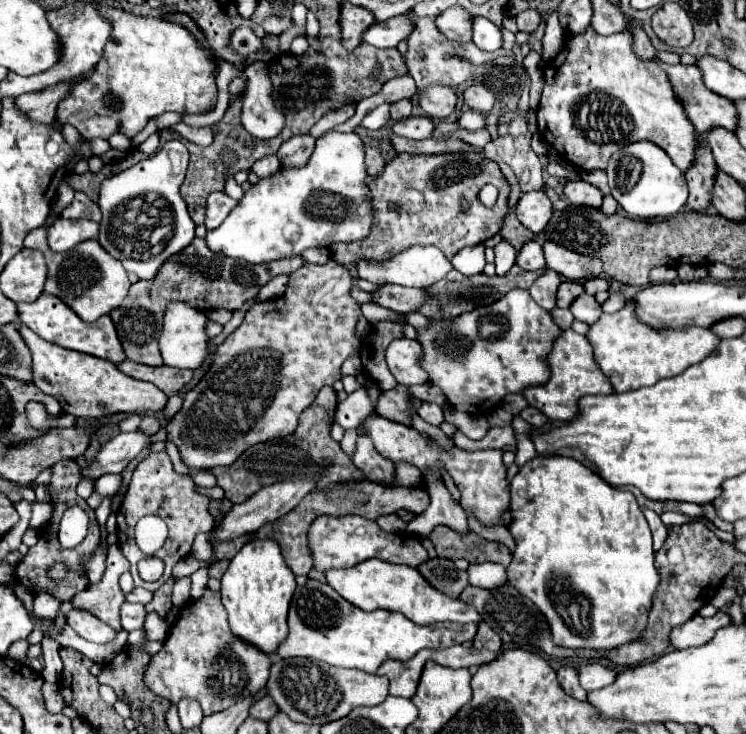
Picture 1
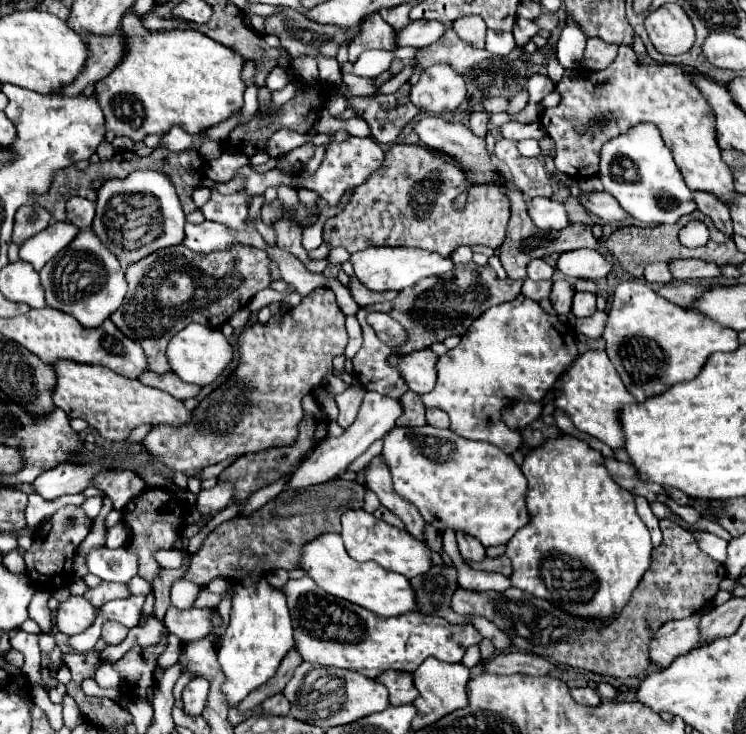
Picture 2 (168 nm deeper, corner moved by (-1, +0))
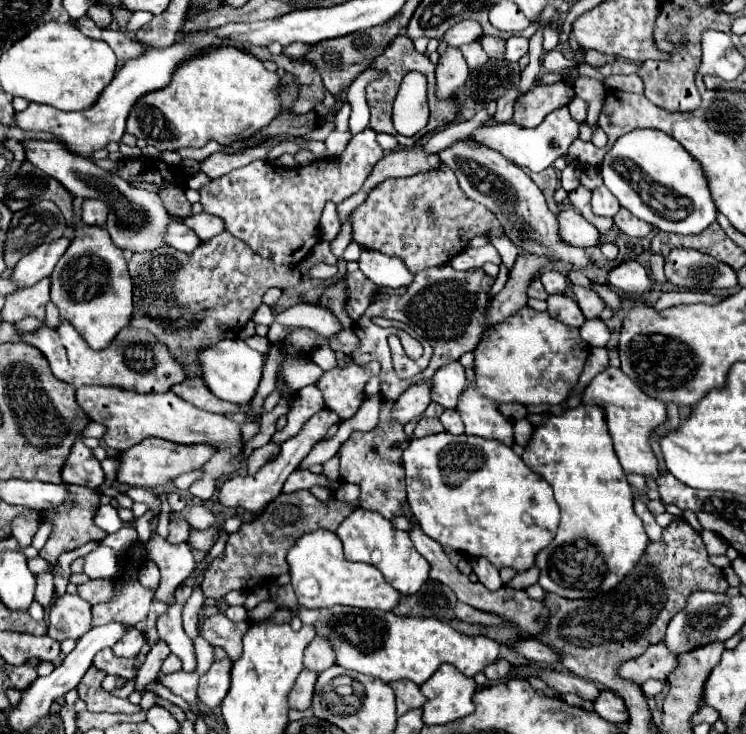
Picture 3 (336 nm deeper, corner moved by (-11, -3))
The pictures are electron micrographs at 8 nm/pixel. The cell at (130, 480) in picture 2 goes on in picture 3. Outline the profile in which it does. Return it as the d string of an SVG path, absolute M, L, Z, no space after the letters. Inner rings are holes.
M82 437L74 441L60 475L62 475L62 481L68 485L76 483L76 485L86 485L90 489L96 489L104 481L104 471L100 467L100 461L84 445Z

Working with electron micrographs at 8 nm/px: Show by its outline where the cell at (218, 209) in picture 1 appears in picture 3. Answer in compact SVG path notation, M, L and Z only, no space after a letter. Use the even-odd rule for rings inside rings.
M366 127L364 131L356 133L350 139L348 147L338 159L318 159L312 165L290 167L290 169L284 169L280 165L270 165L266 161L252 161L240 169L232 169L230 173L214 179L210 185L204 185L200 189L200 203L206 213L218 215L224 219L228 233L248 243L262 257L268 257L278 265L296 265L320 241L318 223L320 223L320 215L326 201L334 201L338 205L350 195L358 193L366 177L372 173L372 167L382 159L382 155L384 151L376 143L376 131Z

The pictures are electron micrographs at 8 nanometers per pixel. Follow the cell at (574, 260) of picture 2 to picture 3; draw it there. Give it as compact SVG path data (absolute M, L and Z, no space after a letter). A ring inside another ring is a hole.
M622 261L608 271L608 285L640 297L650 289L650 279L646 275L646 269L638 261Z

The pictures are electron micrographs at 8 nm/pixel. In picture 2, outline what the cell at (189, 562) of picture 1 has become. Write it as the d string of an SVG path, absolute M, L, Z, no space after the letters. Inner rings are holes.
M342 478L308 488L286 490L252 514L236 516L214 528L202 550L192 554L192 564L184 578L198 586L208 586L218 576L238 584L248 574L266 574L278 568L288 572L296 570L304 542L326 532L340 532L340 516L348 508L362 508L364 492L364 486L358 482Z

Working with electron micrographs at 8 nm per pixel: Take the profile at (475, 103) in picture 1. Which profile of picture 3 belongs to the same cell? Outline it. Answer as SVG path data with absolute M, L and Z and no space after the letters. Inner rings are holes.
M558 81L558 83L550 85L550 87L532 87L528 93L520 93L518 95L518 99L514 103L514 117L512 117L512 121L522 125L522 127L536 127L536 125L540 125L544 121L544 117L552 109L558 109L560 105L570 103L572 97L574 97L574 93L570 95L570 89L566 87L564 81Z

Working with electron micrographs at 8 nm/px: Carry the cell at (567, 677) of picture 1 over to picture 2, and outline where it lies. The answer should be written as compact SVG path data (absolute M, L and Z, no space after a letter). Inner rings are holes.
M588 686L586 688L572 688L570 694L572 694L572 698L576 702L586 704L586 706L600 706L602 704L602 698L598 696L598 692L592 690L592 688L588 688Z

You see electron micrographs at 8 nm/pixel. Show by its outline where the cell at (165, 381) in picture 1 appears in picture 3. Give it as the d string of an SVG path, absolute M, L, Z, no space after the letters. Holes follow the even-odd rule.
M188 377L178 385L172 385L172 391L182 397L184 401L204 409L204 411L212 411L212 413L234 413L240 411L238 405L222 401L218 397L214 397L212 393L208 393L208 389L204 389L204 381L200 381L200 377Z

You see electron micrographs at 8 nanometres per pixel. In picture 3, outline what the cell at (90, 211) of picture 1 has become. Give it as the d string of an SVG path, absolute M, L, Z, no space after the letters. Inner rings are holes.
M94 199L84 201L84 205L82 205L82 221L86 225L104 225L106 215L108 215L108 207L102 201L94 201Z

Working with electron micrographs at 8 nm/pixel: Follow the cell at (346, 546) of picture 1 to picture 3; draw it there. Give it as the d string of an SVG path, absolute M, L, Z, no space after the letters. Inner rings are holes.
M356 509L352 515L348 515L340 529L336 531L344 543L344 555L348 561L364 561L374 565L382 571L384 579L390 581L394 589L398 589L402 595L416 593L430 577L430 565L428 561L414 549L410 537L406 531L398 531L392 527L392 523L384 517L380 517L374 511L368 509Z

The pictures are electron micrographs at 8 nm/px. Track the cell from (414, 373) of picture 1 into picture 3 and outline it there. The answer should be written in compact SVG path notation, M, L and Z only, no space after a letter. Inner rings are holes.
M452 361L434 373L430 397L432 397L432 401L444 405L446 409L448 407L452 409L452 407L456 407L458 395L464 391L464 385L466 385L464 367L458 361Z

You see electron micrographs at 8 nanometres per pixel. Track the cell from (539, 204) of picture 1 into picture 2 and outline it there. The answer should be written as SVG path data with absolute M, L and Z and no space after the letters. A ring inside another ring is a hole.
M550 198L530 200L528 214L530 214L532 222L542 230L562 230L570 224L564 206L560 202L550 200Z

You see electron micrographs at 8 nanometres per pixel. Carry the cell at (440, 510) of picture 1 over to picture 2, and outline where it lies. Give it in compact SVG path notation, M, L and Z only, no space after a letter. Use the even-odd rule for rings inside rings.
M458 532L456 538L458 538L460 554L462 554L464 560L468 560L468 562L482 562L482 558L486 558L484 546L478 540L474 540L472 536L466 536L466 534Z

